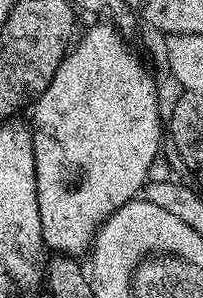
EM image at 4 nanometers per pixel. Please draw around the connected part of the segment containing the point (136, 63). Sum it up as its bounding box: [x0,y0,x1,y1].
[32,24,164,256]

